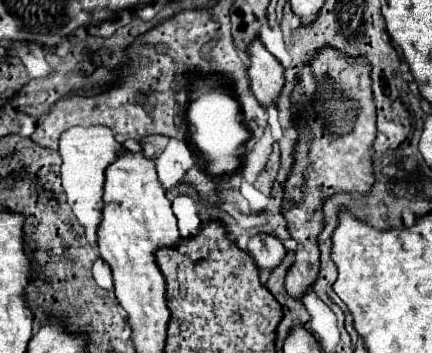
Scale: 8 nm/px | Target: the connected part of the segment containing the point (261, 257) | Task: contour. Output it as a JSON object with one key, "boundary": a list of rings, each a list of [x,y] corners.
{"boundary":[[[266,234],[252,236],[248,244],[248,252],[252,254],[252,260],[256,262],[260,272],[274,270],[276,266],[280,266],[280,262],[286,256],[282,242],[276,240],[276,236],[266,236]]]}

